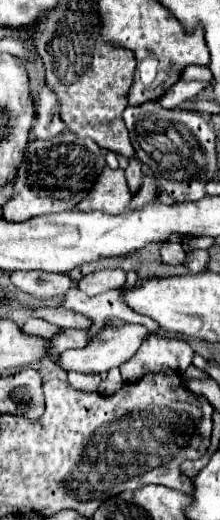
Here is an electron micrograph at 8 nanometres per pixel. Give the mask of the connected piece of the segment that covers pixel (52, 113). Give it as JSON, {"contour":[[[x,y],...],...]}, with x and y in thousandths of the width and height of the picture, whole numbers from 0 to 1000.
{"contour":[[[182,167],[173,202],[164,202],[164,233],[155,233],[155,263],[182,271],[236,267],[273,260],[300,240],[273,229],[273,202],[227,167]]]}

